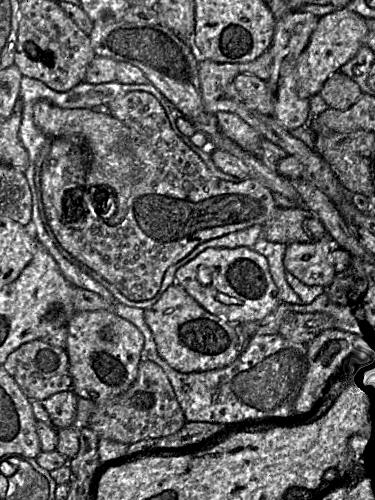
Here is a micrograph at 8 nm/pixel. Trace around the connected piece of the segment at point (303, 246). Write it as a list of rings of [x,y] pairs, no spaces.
[[[329,236],[311,243],[287,244],[285,270],[307,286],[327,288],[337,274],[331,257],[334,247]]]

